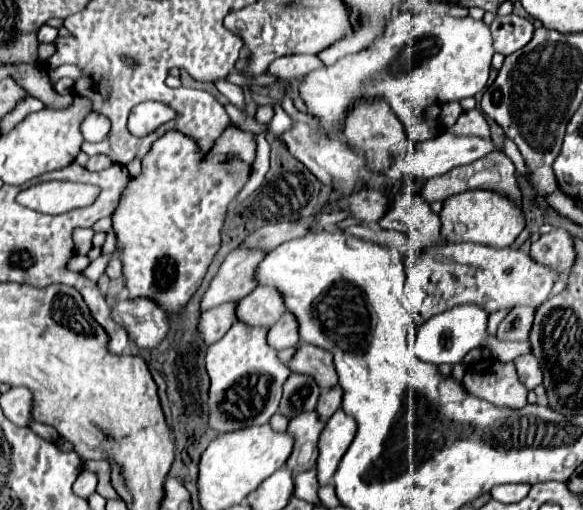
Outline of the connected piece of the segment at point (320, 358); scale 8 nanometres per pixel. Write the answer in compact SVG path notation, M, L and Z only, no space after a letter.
M300 343L296 355L288 363L294 373L308 373L316 379L320 389L332 389L338 385L338 375L332 363L332 353L322 347Z

